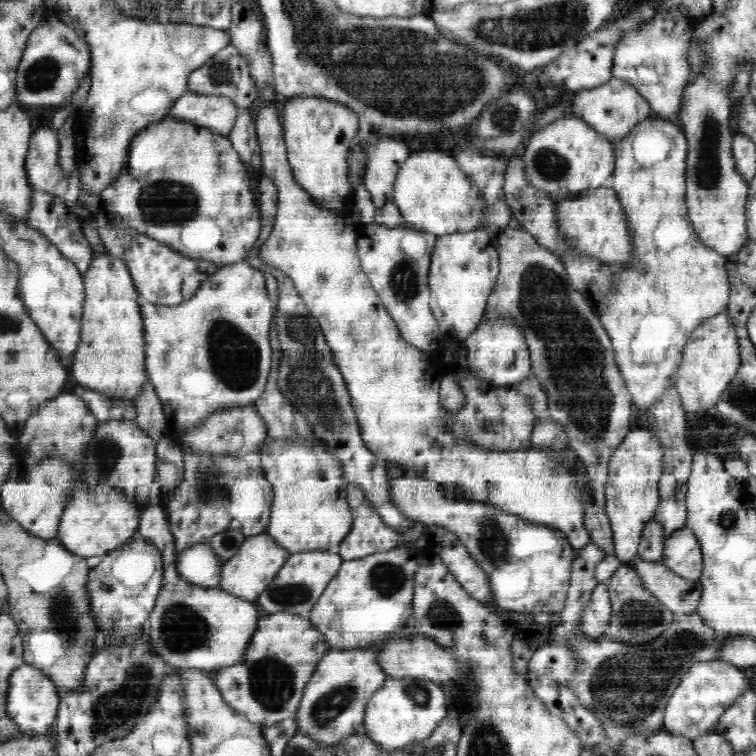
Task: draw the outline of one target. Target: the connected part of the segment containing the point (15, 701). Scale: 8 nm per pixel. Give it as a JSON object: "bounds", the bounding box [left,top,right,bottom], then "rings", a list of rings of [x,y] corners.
{"bounds":[6,663,62,735],"rings":[[[24,663],[18,666],[8,682],[8,702],[6,710],[12,721],[20,727],[21,733],[26,735],[50,735],[54,733],[59,702],[62,693],[56,688],[48,675],[35,666]]]}

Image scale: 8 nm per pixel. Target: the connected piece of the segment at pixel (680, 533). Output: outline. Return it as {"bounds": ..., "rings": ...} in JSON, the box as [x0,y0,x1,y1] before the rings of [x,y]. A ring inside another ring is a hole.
{"bounds":[660,527,704,580],"rings":[[[686,527],[672,533],[665,541],[660,562],[682,578],[698,580],[704,566],[699,541]]]}

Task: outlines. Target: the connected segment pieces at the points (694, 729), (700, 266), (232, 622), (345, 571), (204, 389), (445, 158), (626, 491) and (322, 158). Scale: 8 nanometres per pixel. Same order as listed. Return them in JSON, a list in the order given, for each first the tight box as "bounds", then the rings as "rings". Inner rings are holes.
[{"bounds":[663,659,750,741],"rings":[[[714,659],[693,664],[680,679],[679,684],[665,706],[663,716],[664,730],[676,736],[694,741],[700,736],[715,730],[720,716],[750,689],[750,678],[742,667],[730,662]]]},{"bounds":[599,117,730,409],"rings":[[[646,117],[642,122],[639,122],[634,129],[631,130],[631,133],[627,137],[624,137],[619,143],[615,144],[615,169],[610,178],[609,185],[616,191],[616,197],[626,213],[626,218],[628,219],[628,227],[630,227],[630,233],[632,233],[632,243],[634,243],[635,254],[633,255],[633,260],[628,264],[622,267],[622,265],[612,265],[613,268],[613,279],[615,282],[615,290],[613,291],[615,296],[604,298],[604,306],[600,308],[601,316],[599,318],[602,327],[607,331],[610,340],[612,341],[613,349],[615,350],[616,362],[622,376],[625,378],[625,385],[627,390],[630,392],[630,395],[633,397],[633,404],[636,405],[636,408],[648,409],[653,405],[656,405],[664,396],[665,393],[672,386],[672,377],[676,376],[678,372],[678,366],[683,359],[683,350],[690,338],[692,332],[698,327],[704,324],[708,318],[716,316],[724,309],[727,308],[730,298],[730,282],[729,274],[727,272],[726,264],[728,258],[725,255],[719,254],[714,250],[708,248],[708,246],[701,243],[700,237],[697,236],[696,230],[693,229],[692,222],[688,218],[688,207],[686,204],[686,154],[687,154],[687,142],[682,130],[680,130],[679,125],[674,125],[672,121],[666,121],[664,119],[654,119]],[[650,126],[652,130],[660,130],[664,132],[668,138],[672,138],[672,150],[668,150],[668,156],[660,162],[654,162],[650,168],[644,168],[642,164],[638,164],[636,160],[636,154],[634,154],[634,140],[636,140],[636,130],[640,128],[646,128]]]},{"bounds":[138,503,263,673],"rings":[[[150,503],[143,511],[138,534],[160,549],[164,565],[163,585],[146,627],[153,650],[174,671],[202,669],[212,673],[238,664],[263,615],[260,608],[253,601],[234,596],[221,588],[195,585],[178,574],[175,539],[166,517],[166,507],[162,503]]]},{"bounds":[309,547,419,648],"rings":[[[394,547],[343,561],[309,616],[312,625],[324,635],[329,648],[364,648],[396,634],[406,624],[413,612],[419,556],[412,548]]]},{"bounds":[140,261,275,441],"rings":[[[245,261],[220,267],[187,301],[174,306],[152,303],[140,306],[144,324],[145,367],[149,382],[162,403],[164,416],[175,428],[172,440],[179,441],[181,433],[197,425],[204,417],[234,407],[253,406],[266,391],[272,355],[271,330],[275,308],[268,295],[266,276]]]},{"bounds":[391,150,500,237],"rings":[[[437,150],[412,152],[398,170],[391,199],[399,208],[401,215],[410,228],[432,233],[438,237],[478,229],[487,230],[495,235],[500,230],[494,226],[488,226],[484,221],[482,214],[484,214],[488,203],[482,199],[478,187],[474,186],[472,181],[466,177],[466,174],[458,166],[455,156],[450,155],[449,152],[446,154]]]},{"bounds":[604,427,664,564],"rings":[[[636,427],[614,449],[608,465],[604,509],[613,533],[614,552],[611,554],[626,564],[637,555],[644,526],[660,504],[658,486],[664,466],[664,447],[648,427]]]},{"bounds":[279,95,359,214],"rings":[[[306,95],[285,99],[282,109],[279,110],[279,118],[284,129],[284,142],[287,148],[287,159],[295,181],[311,195],[316,206],[320,208],[335,210],[339,214],[345,205],[353,202],[352,189],[350,189],[350,165],[348,165],[347,154],[351,150],[351,142],[359,131],[358,115],[346,105],[338,101],[318,98]]]}]

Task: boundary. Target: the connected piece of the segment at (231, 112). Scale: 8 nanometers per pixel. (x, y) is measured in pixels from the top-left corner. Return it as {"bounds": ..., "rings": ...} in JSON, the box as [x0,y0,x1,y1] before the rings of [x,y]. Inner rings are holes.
{"bounds":[168,90,237,137],"rings":[[[187,90],[186,94],[173,102],[168,116],[228,137],[236,122],[237,110],[234,102],[225,96],[203,95]]]}

